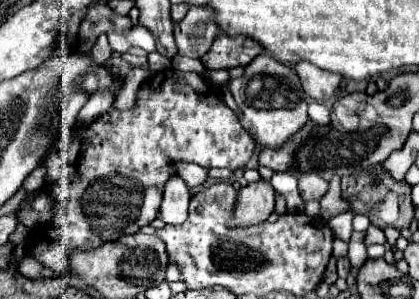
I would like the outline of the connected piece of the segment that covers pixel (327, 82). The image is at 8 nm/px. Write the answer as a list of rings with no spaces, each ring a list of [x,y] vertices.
[[[307,60],[297,62],[293,68],[295,68],[295,72],[303,84],[305,94],[311,98],[317,98],[319,102],[329,100],[333,96],[333,92],[337,90],[337,86],[341,84],[341,74],[321,70]]]

